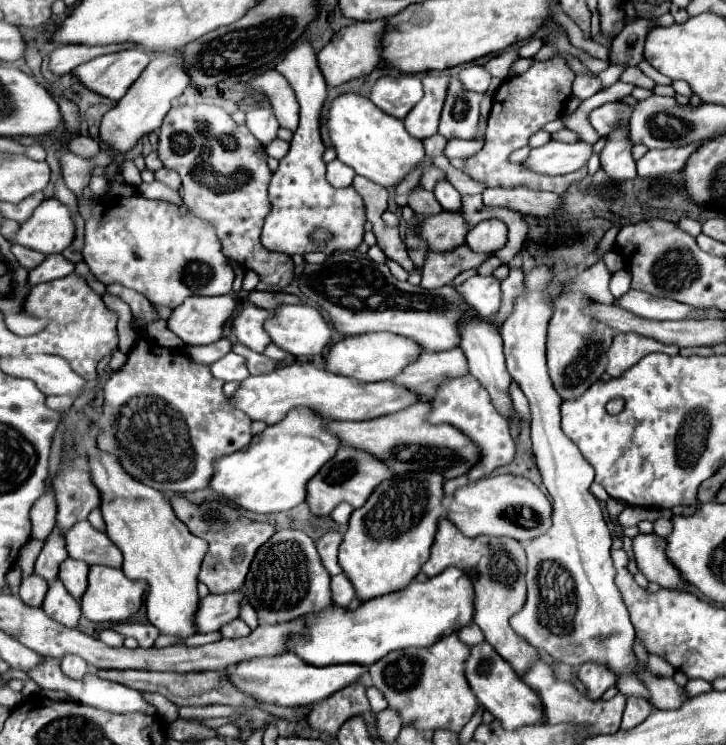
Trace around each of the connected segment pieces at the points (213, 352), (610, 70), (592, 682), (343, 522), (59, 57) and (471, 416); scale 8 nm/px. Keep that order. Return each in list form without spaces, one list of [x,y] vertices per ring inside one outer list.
[[[227,337],[211,343],[211,345],[205,345],[205,347],[185,347],[185,353],[193,359],[197,359],[199,363],[205,363],[205,365],[211,365],[215,363],[217,359],[221,359],[223,355],[227,355],[231,351],[231,341]]]
[[[610,64],[606,70],[601,72],[598,76],[603,83],[603,89],[618,81],[625,68],[625,65]]]
[[[585,663],[585,665],[581,665],[579,671],[577,671],[577,677],[585,685],[587,697],[591,701],[599,701],[601,695],[609,687],[613,687],[617,683],[617,675],[611,669],[607,669],[605,665],[597,665],[597,663]]]
[[[341,503],[341,505],[331,513],[331,519],[333,519],[341,529],[345,529],[345,527],[347,527],[347,523],[349,523],[351,513],[353,513],[353,507],[351,507],[351,505],[347,505],[347,503]]]
[[[59,47],[51,53],[49,57],[49,69],[57,75],[63,73],[71,73],[75,67],[99,57],[99,55],[107,55],[107,53],[117,53],[123,51],[127,47]]]
[[[465,375],[461,379],[445,381],[437,395],[433,397],[433,411],[429,413],[431,423],[451,423],[459,427],[465,435],[471,435],[471,439],[481,447],[483,459],[481,463],[469,471],[469,481],[479,481],[487,477],[495,467],[511,463],[515,457],[515,441],[509,433],[509,423],[505,417],[497,413],[497,409],[491,405],[489,393],[483,391],[479,381],[473,375]]]

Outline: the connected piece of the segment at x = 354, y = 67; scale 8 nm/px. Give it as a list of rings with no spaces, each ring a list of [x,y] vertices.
[[[375,19],[375,21],[357,21],[333,35],[333,39],[323,47],[323,51],[317,55],[319,69],[325,75],[325,81],[329,87],[337,87],[345,81],[351,81],[355,77],[369,75],[379,63],[381,63],[381,49],[383,49],[383,33],[387,31],[387,19]]]

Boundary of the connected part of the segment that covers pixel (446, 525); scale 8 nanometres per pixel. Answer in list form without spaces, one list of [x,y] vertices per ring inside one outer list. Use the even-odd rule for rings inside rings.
[[[445,517],[439,519],[437,523],[437,535],[431,547],[431,557],[429,561],[421,567],[421,571],[427,577],[435,577],[447,567],[459,567],[467,573],[471,573],[473,583],[475,583],[475,615],[473,621],[481,627],[487,643],[495,647],[495,651],[511,663],[515,673],[521,677],[537,659],[541,659],[539,651],[531,647],[529,643],[519,637],[511,625],[509,619],[511,615],[519,613],[525,603],[525,549],[519,541],[507,539],[507,537],[475,537],[469,539],[459,533],[459,529]]]

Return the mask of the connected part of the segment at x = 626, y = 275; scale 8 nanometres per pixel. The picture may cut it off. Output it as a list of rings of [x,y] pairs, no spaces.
[[[619,270],[612,274],[610,279],[610,290],[613,296],[618,299],[630,289],[632,275],[629,270]]]

